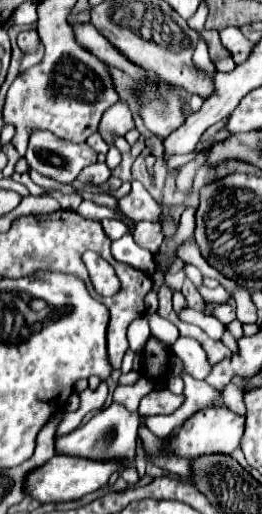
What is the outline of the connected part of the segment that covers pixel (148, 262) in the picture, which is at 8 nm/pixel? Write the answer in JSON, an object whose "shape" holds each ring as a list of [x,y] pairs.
{"shape":[[[125,234],[121,240],[115,240],[111,244],[111,254],[113,254],[115,260],[119,260],[123,264],[129,264],[129,266],[135,266],[149,276],[155,272],[153,254],[149,254],[145,248],[137,246],[131,234]]]}

